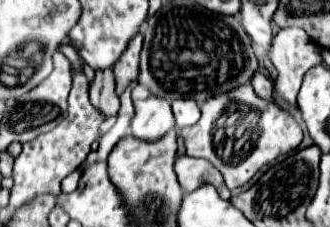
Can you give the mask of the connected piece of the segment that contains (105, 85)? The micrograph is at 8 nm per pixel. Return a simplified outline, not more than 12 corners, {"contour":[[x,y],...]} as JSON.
{"contour":[[98,69],[90,101],[108,117],[120,109],[112,69]]}

